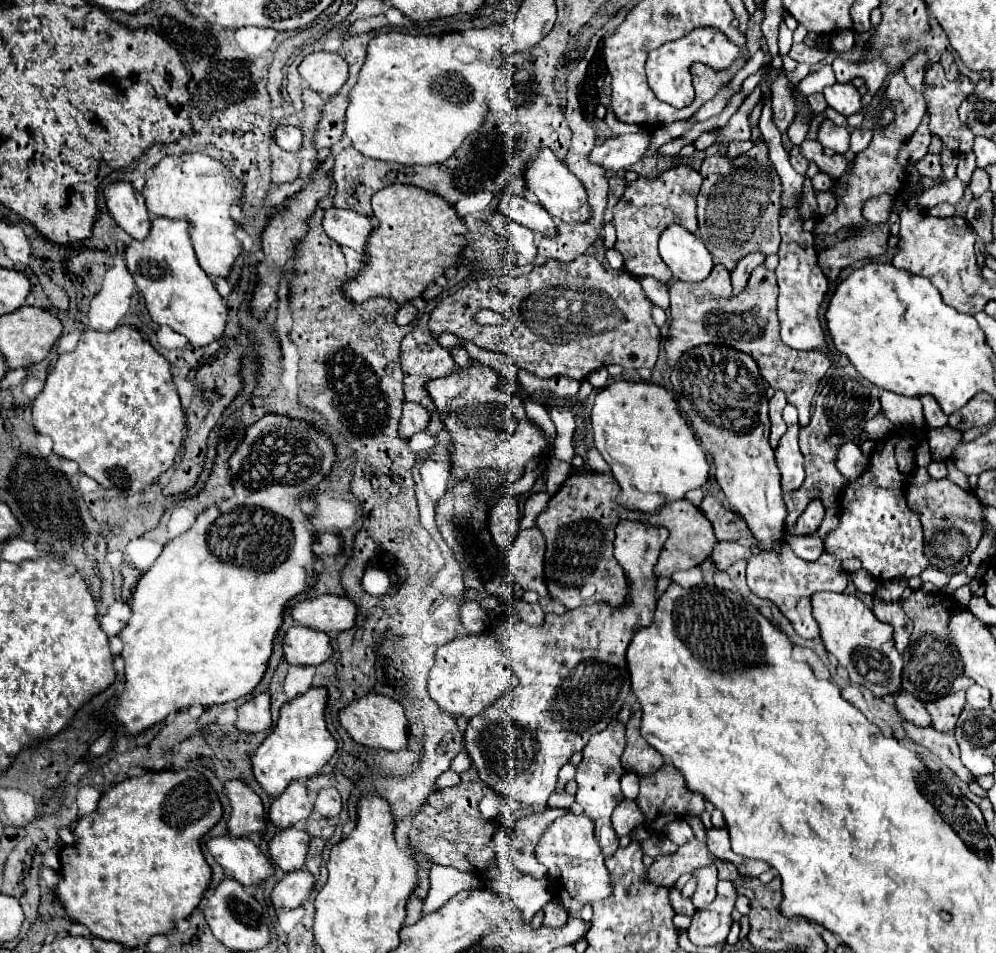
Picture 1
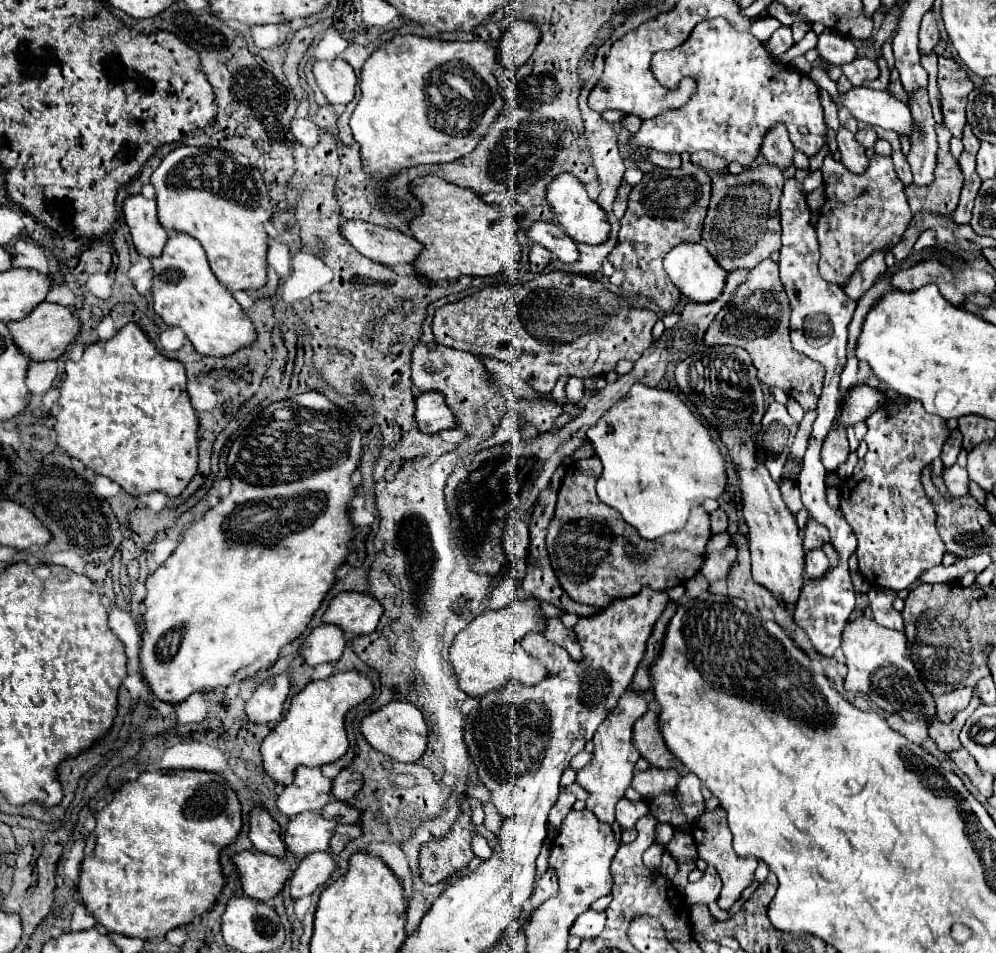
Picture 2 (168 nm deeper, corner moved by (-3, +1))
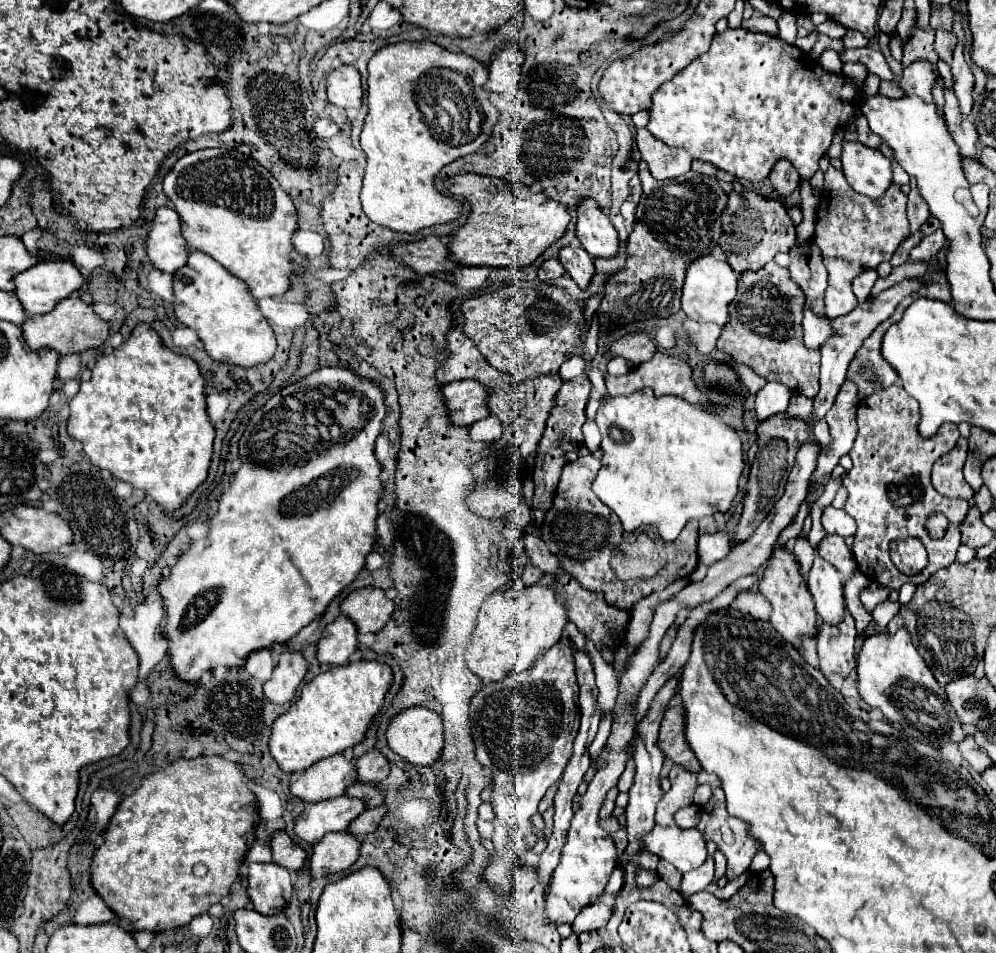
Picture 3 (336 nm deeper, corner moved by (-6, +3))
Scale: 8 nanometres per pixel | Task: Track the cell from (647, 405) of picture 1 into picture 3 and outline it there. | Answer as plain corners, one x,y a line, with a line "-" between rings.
651,388
631,396
607,398
595,418
601,430
601,470
593,482
593,492
621,520
625,532
653,526
663,540
675,540
693,518
703,518
715,510
727,512
739,490
739,476
745,466
737,432
713,412
685,402
679,396
655,396

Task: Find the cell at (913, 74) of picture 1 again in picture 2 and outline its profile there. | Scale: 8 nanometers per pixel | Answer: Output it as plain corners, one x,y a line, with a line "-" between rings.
930,12
924,14
922,24
920,24
920,50
922,52
932,52
936,42
940,40
940,32
936,26
936,16

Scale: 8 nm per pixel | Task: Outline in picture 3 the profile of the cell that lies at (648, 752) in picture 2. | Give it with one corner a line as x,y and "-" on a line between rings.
667,708
661,730
659,730
659,748
665,754
665,758
675,760
675,764
683,766
689,772
699,772
699,762
691,754
691,748
687,746
683,738
683,708

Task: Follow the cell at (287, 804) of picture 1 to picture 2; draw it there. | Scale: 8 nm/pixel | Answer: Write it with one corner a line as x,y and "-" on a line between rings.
300,766
296,768
294,782
282,790
278,796
278,808
286,816
296,816
300,812
320,812
324,804
332,798
332,780
322,774
322,770

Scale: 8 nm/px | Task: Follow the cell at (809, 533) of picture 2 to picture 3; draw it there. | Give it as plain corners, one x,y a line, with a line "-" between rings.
825,536
817,546
817,554
827,562
831,562
845,578
853,574
853,570
857,570
857,562
853,554
845,546
845,540
839,536

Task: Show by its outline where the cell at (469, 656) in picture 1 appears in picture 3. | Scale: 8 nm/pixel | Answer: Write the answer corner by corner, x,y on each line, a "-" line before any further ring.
533,584
523,590
511,588
495,592
479,610
477,626
465,650
465,664
483,682
499,682
513,668
515,672
523,672
559,642
565,622
565,608
555,600
555,590
551,586

